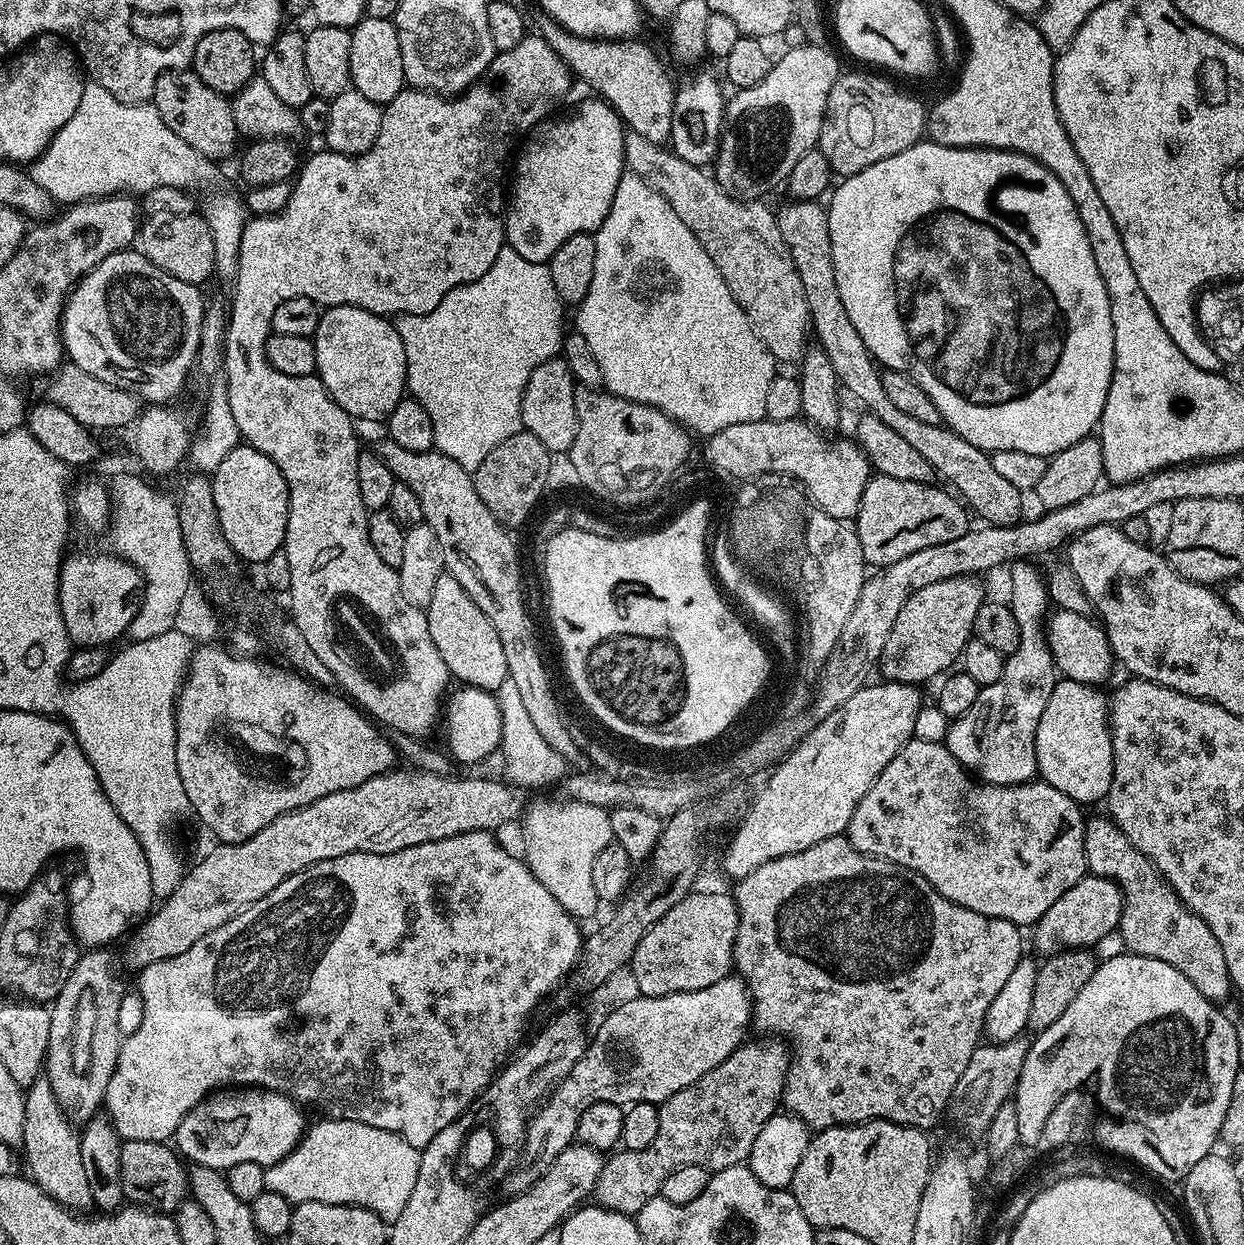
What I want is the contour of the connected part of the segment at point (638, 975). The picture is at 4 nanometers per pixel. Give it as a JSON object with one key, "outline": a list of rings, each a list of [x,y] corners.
{"outline":[[[689,892],[678,906],[670,906],[638,942],[630,973],[636,992],[642,996],[665,996],[714,986],[733,971],[732,955],[738,934],[736,897],[724,892]]]}

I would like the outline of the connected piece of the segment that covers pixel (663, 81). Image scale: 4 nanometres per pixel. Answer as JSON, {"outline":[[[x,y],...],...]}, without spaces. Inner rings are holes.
{"outline":[[[541,19],[539,35],[568,65],[568,71],[584,84],[593,88],[595,95],[604,100],[620,116],[631,131],[650,138],[650,142],[667,145],[672,135],[672,119],[676,109],[677,85],[664,64],[640,38],[618,40],[586,40],[566,31],[561,24]]]}

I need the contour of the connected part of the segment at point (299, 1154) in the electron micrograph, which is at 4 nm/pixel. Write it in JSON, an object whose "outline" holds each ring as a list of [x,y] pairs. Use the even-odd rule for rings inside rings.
{"outline":[[[320,1118],[305,1136],[303,1133],[302,1139],[287,1156],[283,1156],[277,1164],[265,1167],[266,1189],[292,1206],[304,1204],[307,1200],[349,1204],[351,1208],[365,1208],[378,1214],[381,1220],[391,1222],[402,1214],[410,1198],[410,1190],[414,1190],[414,1182],[418,1182],[421,1155],[421,1149],[410,1146],[410,1142],[390,1130],[378,1130],[378,1126],[366,1126],[366,1122]]]}

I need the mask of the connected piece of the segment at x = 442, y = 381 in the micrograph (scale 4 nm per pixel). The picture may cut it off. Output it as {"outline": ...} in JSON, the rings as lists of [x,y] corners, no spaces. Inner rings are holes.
{"outline":[[[505,246],[502,250],[498,250],[498,258],[494,258],[494,266],[490,266],[490,270],[482,274],[482,278],[469,284],[459,284],[454,290],[450,290],[450,294],[446,294],[446,298],[442,298],[442,302],[438,302],[438,306],[434,306],[434,310],[421,316],[395,317],[398,338],[402,338],[402,350],[406,350],[407,391],[411,399],[419,402],[426,410],[426,414],[430,414],[430,423],[434,425],[435,451],[446,454],[446,458],[454,458],[458,466],[474,470],[482,466],[482,458],[486,458],[486,454],[490,454],[490,450],[494,450],[498,442],[506,442],[510,434],[518,434],[522,430],[522,398],[526,390],[526,382],[530,382],[530,374],[534,374],[539,364],[561,355],[566,335],[564,312],[566,305],[558,298],[558,290],[554,290],[554,278],[550,278],[547,263],[530,262],[530,258],[522,258],[518,250]]]}

